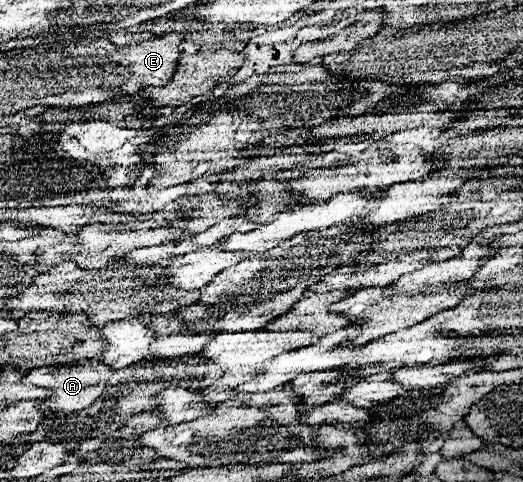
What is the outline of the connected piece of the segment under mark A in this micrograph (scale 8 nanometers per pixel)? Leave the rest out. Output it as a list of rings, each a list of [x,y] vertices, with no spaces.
[[[82,360],[74,365],[42,366],[42,368],[32,368],[24,372],[24,382],[34,384],[34,386],[44,386],[50,390],[50,398],[40,400],[42,406],[38,410],[54,410],[54,412],[64,412],[72,414],[76,410],[82,410],[90,406],[94,400],[97,400],[106,387],[107,380],[112,375],[111,369],[103,362],[94,360]]]

